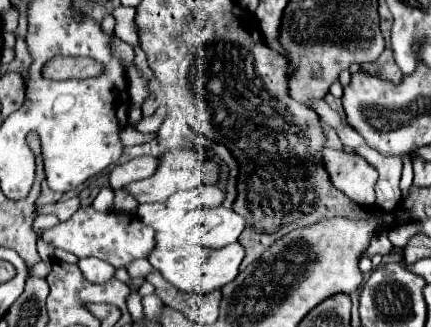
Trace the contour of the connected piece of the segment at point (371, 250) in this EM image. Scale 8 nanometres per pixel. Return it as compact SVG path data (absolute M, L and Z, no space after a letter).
M383 231L383 233L377 233L373 239L371 239L371 243L369 243L369 247L367 247L367 251L365 253L361 253L361 257L373 257L375 253L381 253L381 255L385 255L385 253L389 253L389 249L391 249L393 245L391 245L391 241L387 239L387 233Z

